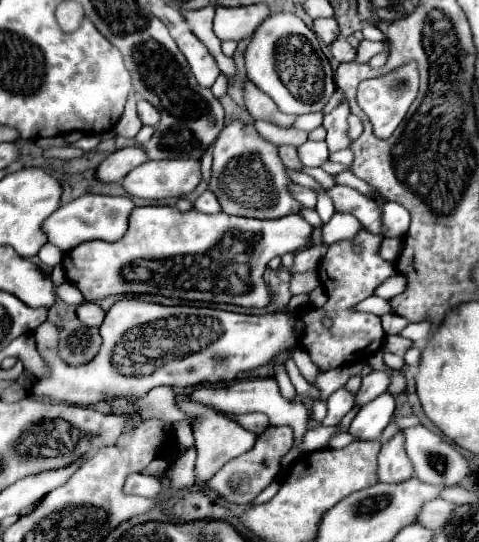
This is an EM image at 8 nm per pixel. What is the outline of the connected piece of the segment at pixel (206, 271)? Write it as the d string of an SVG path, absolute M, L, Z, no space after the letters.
M169 205L135 207L129 217L129 229L121 241L87 241L65 253L63 267L69 283L77 285L87 301L97 301L107 295L125 293L153 293L177 297L187 301L213 301L233 303L241 307L267 307L269 289L265 287L263 273L267 263L285 253L297 253L309 245L313 227L299 214L290 214L275 221L259 221L247 217L233 217L227 213L205 215L195 209L181 213Z

